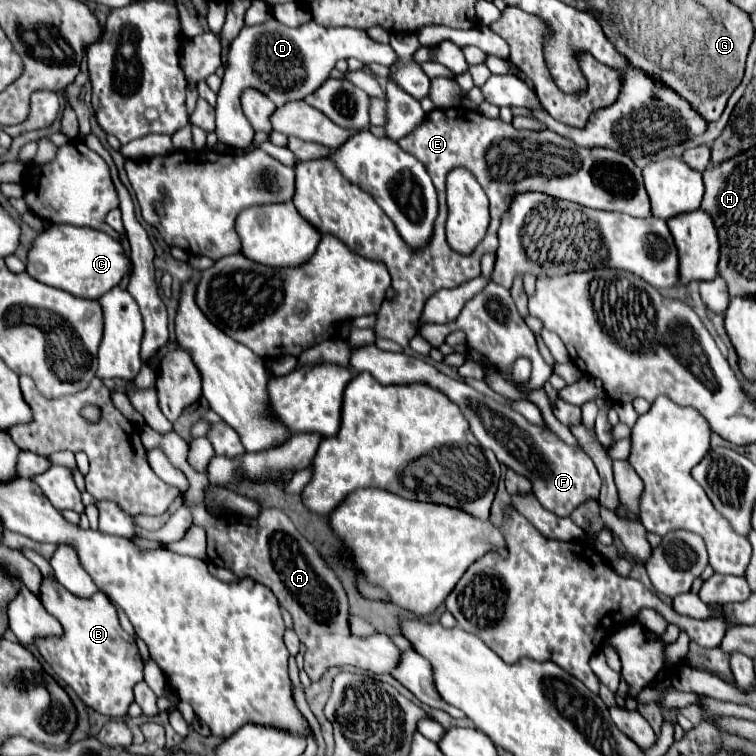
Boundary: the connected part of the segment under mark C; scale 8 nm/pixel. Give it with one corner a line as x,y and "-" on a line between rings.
50,224
44,228
32,242
26,258
26,272
32,278
90,300
96,300
112,286
118,286
126,270
128,258
120,242
94,228
76,228
68,224

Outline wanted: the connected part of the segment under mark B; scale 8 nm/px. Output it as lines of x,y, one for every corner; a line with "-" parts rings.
54,576
40,584
40,600
44,608
58,618
64,634
60,638
36,638
34,646
56,674
72,686
86,706
100,714
122,718
134,700
132,688
142,680
144,668
136,642
122,630
114,604
106,594
96,592
92,598
78,598
68,592

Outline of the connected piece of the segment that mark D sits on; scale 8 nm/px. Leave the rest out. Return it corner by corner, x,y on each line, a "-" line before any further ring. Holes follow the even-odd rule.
268,20
258,26
244,26
240,34
232,40
228,52
228,66
222,78
222,86
218,90
216,100
216,134
218,140
232,148
246,148
254,130
248,118
240,108
240,94
246,88
255,88
263,92
279,108
284,104
302,100
308,92
312,94
330,74
334,64
340,58
358,58
360,62
378,62
390,66
396,60
390,44
380,44
372,40
366,30
356,30
350,26
326,28
316,22
308,22
300,28
288,28
278,20
-
262,68
262,74
256,70
-
272,86
286,86
286,90
278,90

